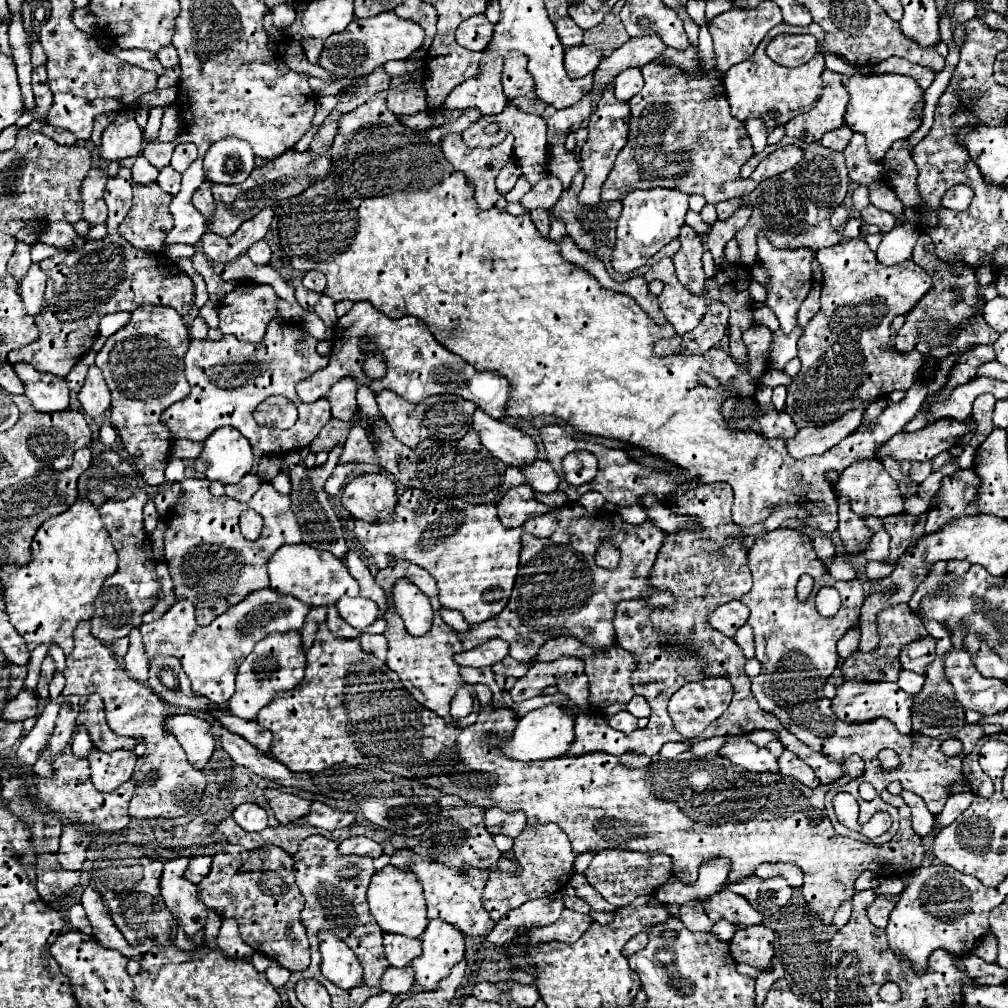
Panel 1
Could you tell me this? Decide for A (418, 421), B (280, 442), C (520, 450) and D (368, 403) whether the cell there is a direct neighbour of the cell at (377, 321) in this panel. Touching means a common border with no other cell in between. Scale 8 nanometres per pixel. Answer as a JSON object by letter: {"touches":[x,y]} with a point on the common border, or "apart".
{"A":{"touches":[427,397]},"B":{"touches":[304,379]},"C":{"touches":[488,414]},"D":{"touches":[368,386]}}

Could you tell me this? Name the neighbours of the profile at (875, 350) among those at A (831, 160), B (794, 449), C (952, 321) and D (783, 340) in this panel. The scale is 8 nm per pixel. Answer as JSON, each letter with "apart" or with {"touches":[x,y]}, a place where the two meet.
{"A":{"touches":[828,246]},"B":{"touches":[834,419]},"C":{"touches":[928,289]},"D":{"touches":[798,341]}}

